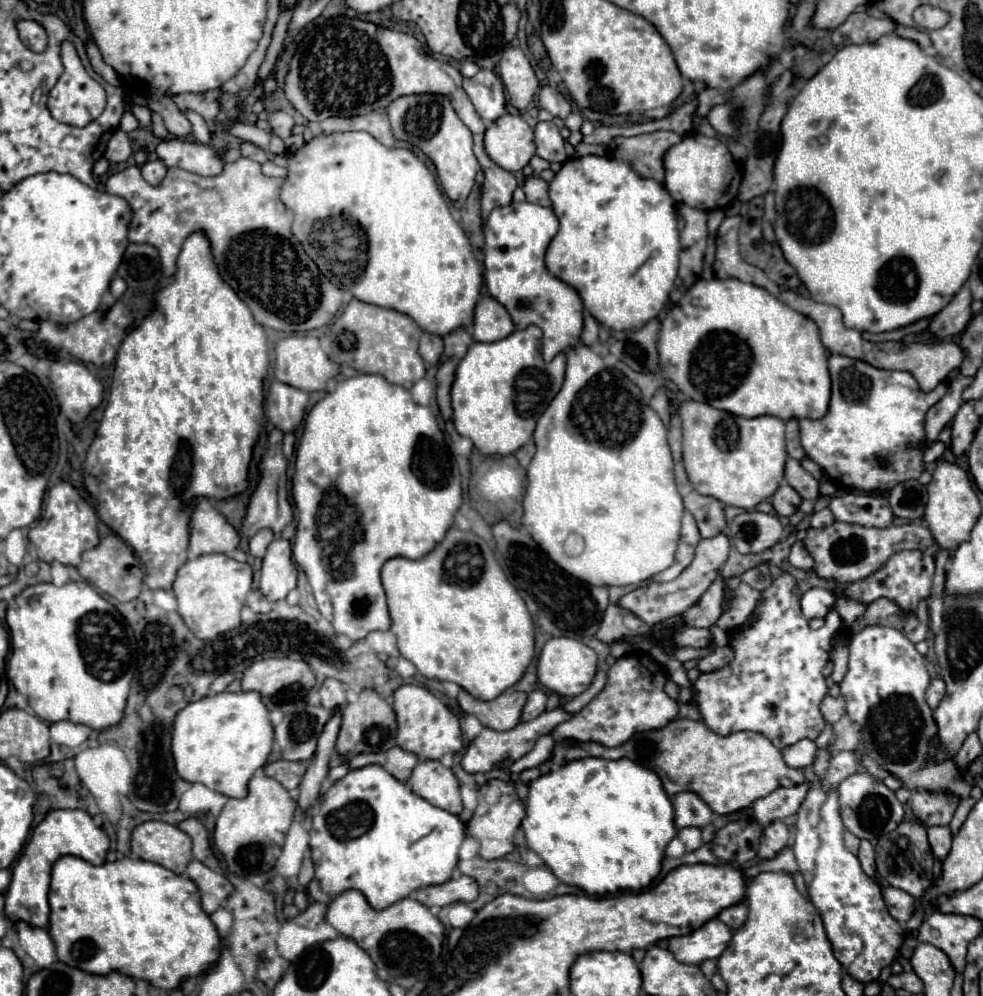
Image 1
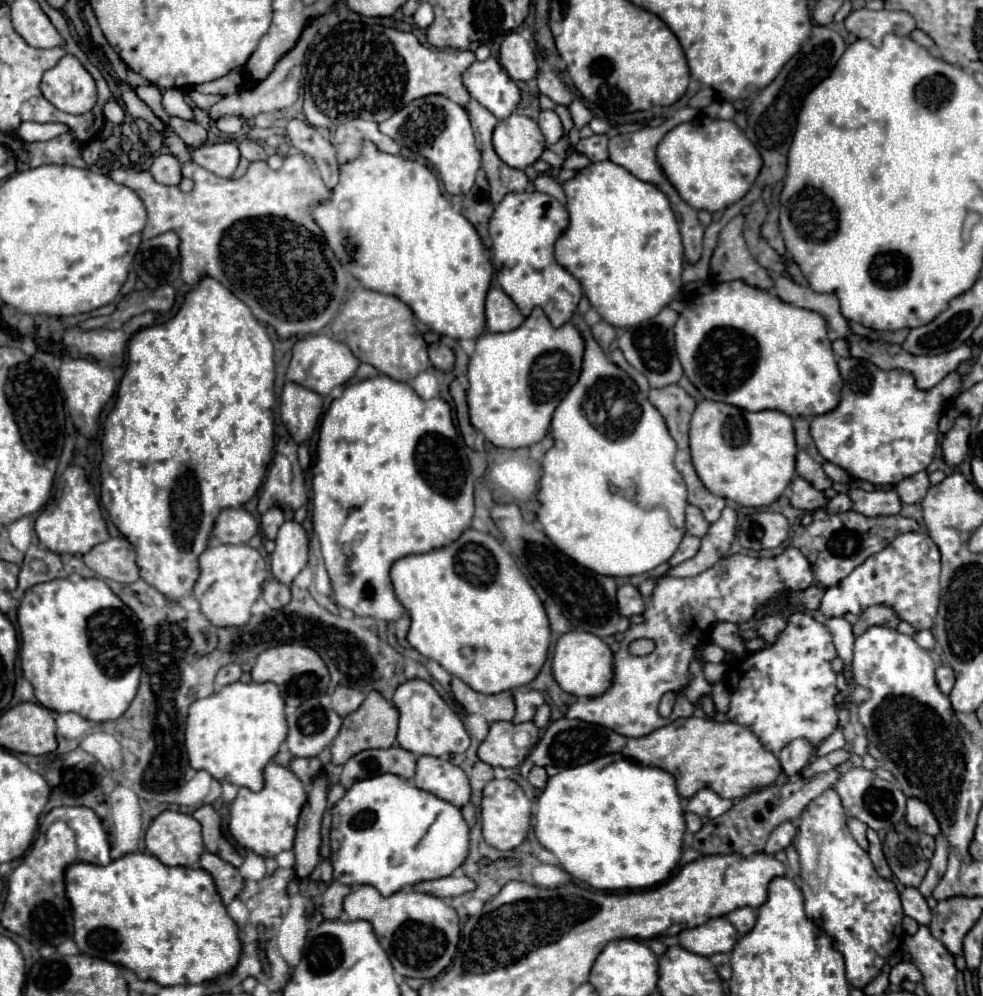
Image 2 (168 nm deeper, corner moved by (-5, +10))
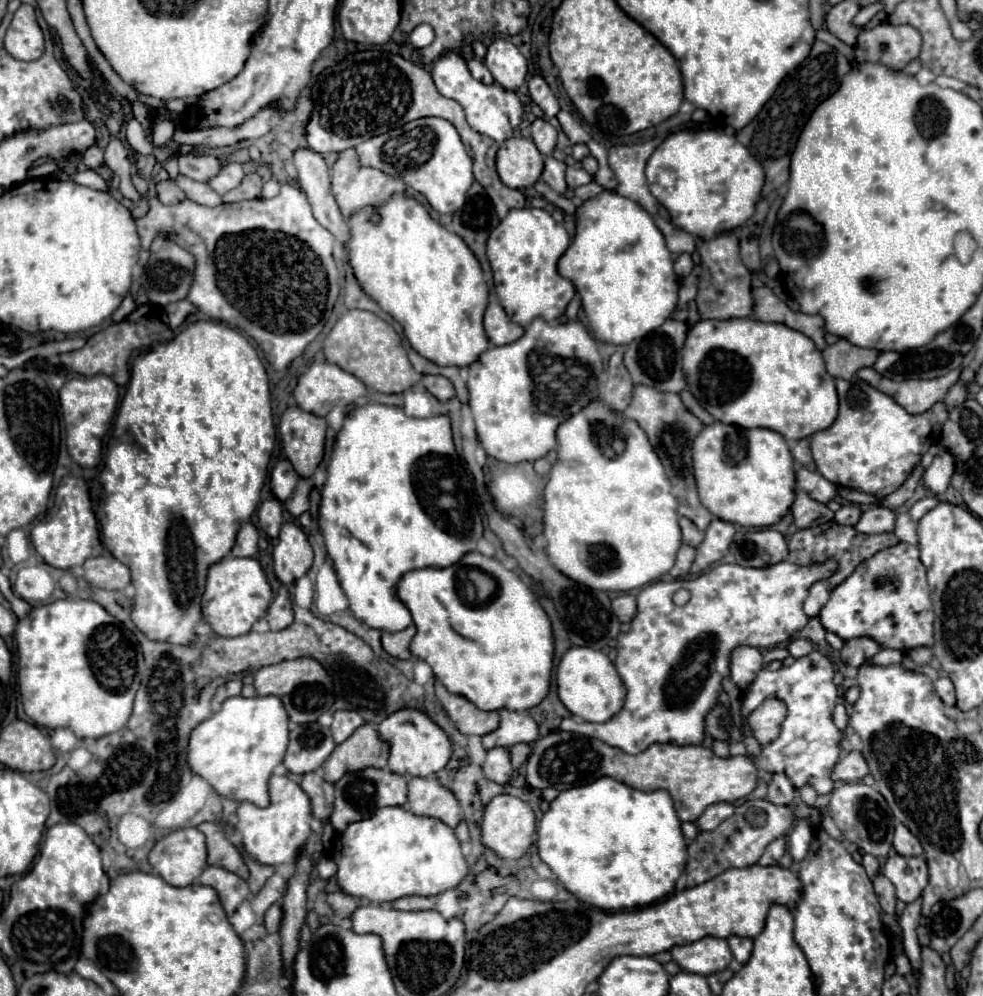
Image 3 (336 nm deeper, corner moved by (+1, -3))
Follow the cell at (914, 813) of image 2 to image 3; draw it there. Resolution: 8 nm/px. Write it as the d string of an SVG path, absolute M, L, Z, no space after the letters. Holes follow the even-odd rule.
M897 823L897 827L895 827L893 849L905 857L921 857L923 855L923 847L921 847L919 839L901 823Z

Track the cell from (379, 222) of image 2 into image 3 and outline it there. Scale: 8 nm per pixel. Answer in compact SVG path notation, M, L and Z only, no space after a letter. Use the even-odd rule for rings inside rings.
M393 195L389 203L377 209L381 215L379 225L373 225L369 221L373 211L375 209L367 207L351 219L351 239L347 247L349 265L353 267L363 291L373 301L377 301L385 313L389 313L403 325L407 341L419 355L441 367L469 367L479 359L483 351L491 347L483 329L483 313L487 307L489 289L483 279L479 261L459 235L433 221L425 207L415 199Z

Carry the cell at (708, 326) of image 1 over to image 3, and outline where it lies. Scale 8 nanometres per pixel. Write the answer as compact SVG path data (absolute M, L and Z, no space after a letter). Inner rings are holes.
M755 319L699 321L687 333L683 371L689 389L701 407L721 423L745 429L765 427L781 433L785 439L799 441L827 429L837 417L835 379L827 373L821 351L809 337L785 327L783 323L761 323Z

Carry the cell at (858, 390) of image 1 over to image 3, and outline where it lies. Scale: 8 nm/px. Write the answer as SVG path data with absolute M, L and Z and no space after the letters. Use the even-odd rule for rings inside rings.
M837 379L837 393L839 417L829 429L811 435L811 451L817 471L839 487L871 493L883 499L905 483L923 453L939 439L949 411L943 403L935 403L929 411L911 415L889 395L861 379Z

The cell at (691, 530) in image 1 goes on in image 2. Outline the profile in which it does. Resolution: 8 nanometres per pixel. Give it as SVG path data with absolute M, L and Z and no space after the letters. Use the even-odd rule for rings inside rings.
M687 506L687 534L693 536L703 536L709 530L709 522L703 518L703 512L697 506Z

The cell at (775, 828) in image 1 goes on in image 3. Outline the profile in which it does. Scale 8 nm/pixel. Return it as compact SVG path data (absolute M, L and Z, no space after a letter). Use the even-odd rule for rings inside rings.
M779 837L773 843L769 843L767 849L765 849L765 853L763 853L763 857L759 859L759 865L775 865L783 857L785 847L787 847L785 837Z

